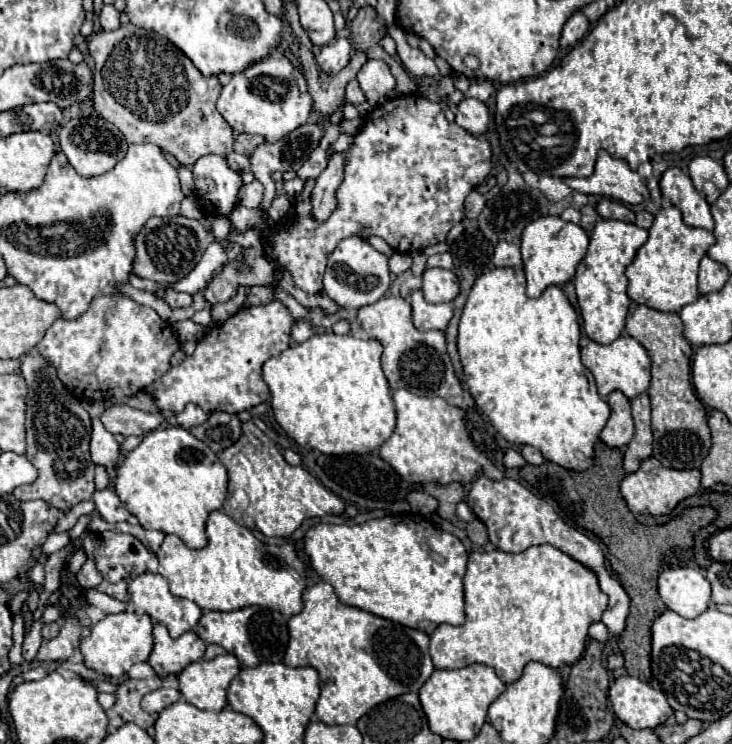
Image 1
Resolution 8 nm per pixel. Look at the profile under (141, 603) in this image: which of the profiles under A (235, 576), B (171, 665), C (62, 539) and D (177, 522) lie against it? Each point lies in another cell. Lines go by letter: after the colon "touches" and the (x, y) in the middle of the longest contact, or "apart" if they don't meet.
A: touches (178, 595)
B: touches (168, 631)
C: apart
D: apart

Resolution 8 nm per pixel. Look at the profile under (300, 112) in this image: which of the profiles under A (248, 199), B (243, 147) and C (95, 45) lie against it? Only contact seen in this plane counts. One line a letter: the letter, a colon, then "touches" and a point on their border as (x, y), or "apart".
A: apart
B: touches (253, 134)
C: touches (221, 113)

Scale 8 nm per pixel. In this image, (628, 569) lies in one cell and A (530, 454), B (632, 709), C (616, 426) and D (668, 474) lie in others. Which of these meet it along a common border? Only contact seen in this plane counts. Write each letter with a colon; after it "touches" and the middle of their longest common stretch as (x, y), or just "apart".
A: touches (535, 464)
B: touches (635, 676)
C: touches (608, 445)
D: touches (623, 496)

